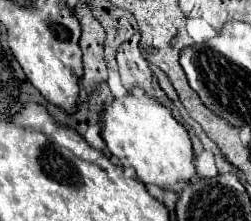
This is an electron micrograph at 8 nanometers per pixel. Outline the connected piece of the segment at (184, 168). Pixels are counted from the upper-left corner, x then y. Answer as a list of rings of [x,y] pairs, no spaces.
[[[127,94],[113,100],[105,108],[103,140],[109,152],[125,166],[133,168],[143,184],[155,184],[159,188],[177,188],[183,182],[191,182],[197,172],[193,166],[193,146],[185,126],[181,126],[171,112],[153,102],[145,94]]]

